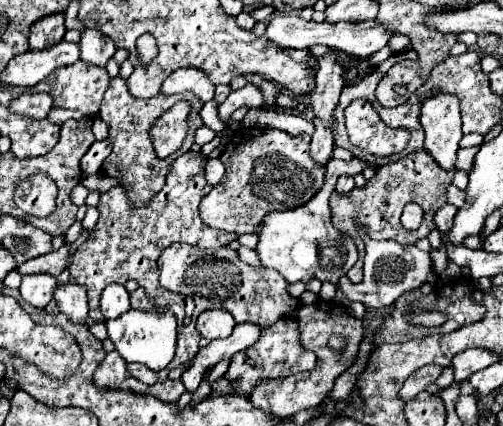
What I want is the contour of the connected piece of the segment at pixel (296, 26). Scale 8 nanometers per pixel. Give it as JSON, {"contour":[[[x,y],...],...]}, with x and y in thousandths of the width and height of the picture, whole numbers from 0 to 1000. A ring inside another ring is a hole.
{"contour":[[[551,38],[547,47],[539,47],[531,56],[527,85],[559,113],[618,113],[626,103],[646,103],[646,108],[658,108],[670,117],[686,117],[710,136],[730,136],[734,127],[769,108],[777,75],[769,75],[757,56],[746,56],[746,47],[654,56],[654,52],[622,52],[622,47],[610,52],[594,38]]]}

